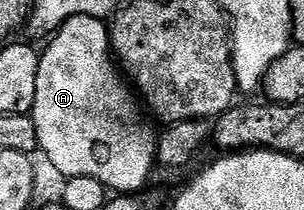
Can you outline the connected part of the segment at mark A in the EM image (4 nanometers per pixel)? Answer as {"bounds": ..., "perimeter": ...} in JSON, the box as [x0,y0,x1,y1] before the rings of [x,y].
{"bounds":[31,16,158,194],"perimeter":[[[75,16],[56,31],[54,38],[57,39],[50,44],[49,51],[46,54],[42,53],[37,63],[37,79],[31,109],[40,153],[43,152],[50,164],[59,173],[65,174],[66,179],[79,176],[94,178],[117,194],[144,191],[150,185],[149,173],[155,169],[158,139],[141,123],[141,114],[137,111],[138,99],[134,91],[123,81],[111,57],[106,23],[91,16]]]}

